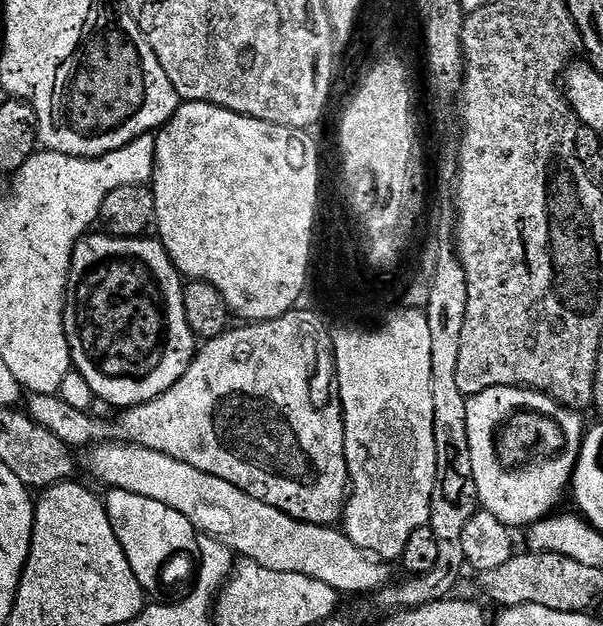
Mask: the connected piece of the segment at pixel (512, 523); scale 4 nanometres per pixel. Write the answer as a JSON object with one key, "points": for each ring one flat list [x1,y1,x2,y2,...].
{"points":[[518,385,508,389,488,389,480,397,472,398,467,407,467,444,471,447,473,461,479,462,475,487,480,508,495,515,499,523,513,531,550,516,564,497,566,500,573,479,581,441,587,432,587,425,581,422,581,417,580,412,566,409,547,393,540,393,538,389,521,389]]}

